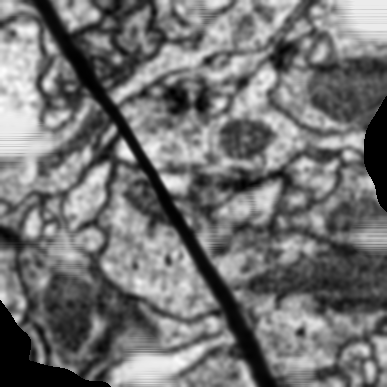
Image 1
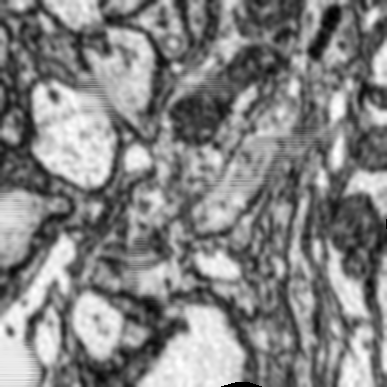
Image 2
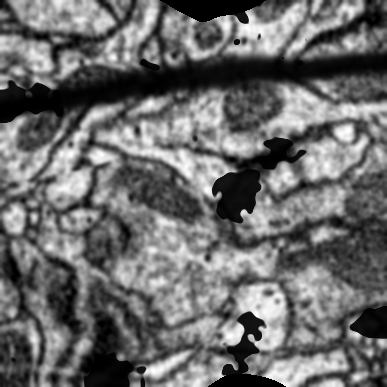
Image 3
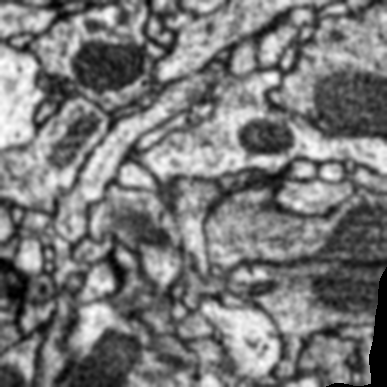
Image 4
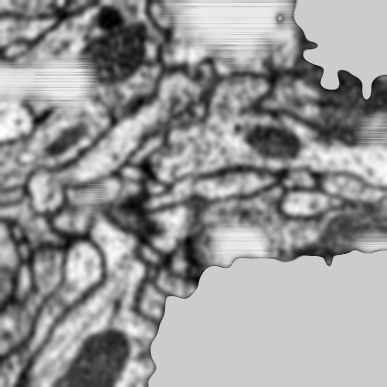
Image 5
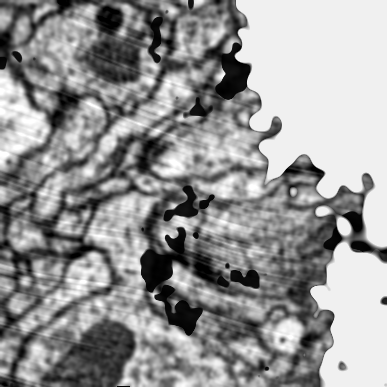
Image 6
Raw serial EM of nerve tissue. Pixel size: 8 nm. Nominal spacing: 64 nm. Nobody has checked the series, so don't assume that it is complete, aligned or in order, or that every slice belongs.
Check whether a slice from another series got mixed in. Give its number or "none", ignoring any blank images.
2

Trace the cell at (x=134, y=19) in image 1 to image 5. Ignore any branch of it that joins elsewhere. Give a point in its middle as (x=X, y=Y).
(x=163, y=19)

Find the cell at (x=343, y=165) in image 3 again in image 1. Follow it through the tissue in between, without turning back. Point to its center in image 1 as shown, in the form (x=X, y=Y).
(x=321, y=179)

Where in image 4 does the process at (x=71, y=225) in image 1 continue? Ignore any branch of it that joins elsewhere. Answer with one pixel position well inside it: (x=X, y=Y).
(x=72, y=223)

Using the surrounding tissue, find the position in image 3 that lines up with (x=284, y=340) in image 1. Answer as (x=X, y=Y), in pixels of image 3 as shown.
(x=304, y=313)

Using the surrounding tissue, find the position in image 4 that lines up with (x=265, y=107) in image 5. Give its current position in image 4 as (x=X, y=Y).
(x=268, y=101)

